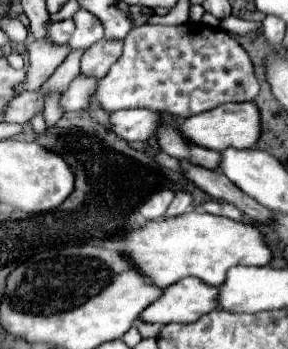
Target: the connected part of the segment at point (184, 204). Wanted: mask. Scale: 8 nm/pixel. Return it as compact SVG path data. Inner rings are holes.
M181 190L175 194L175 200L171 202L171 206L167 208L165 216L181 216L185 212L189 212L189 206L193 204L193 196L187 190Z

